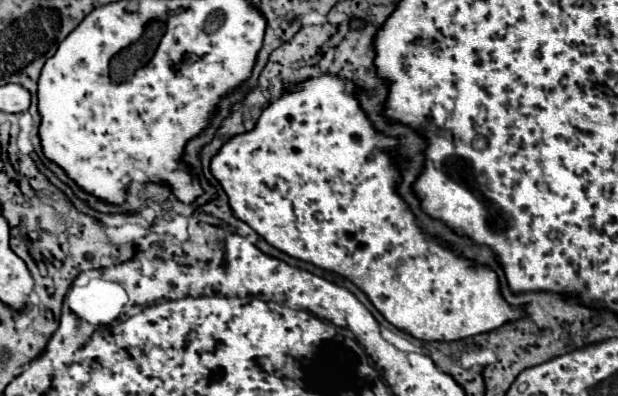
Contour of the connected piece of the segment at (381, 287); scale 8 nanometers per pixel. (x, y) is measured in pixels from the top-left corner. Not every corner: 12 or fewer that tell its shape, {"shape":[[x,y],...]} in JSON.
{"shape":[[338,77],[212,159],[238,219],[350,279],[394,327],[520,319],[424,235]]}

